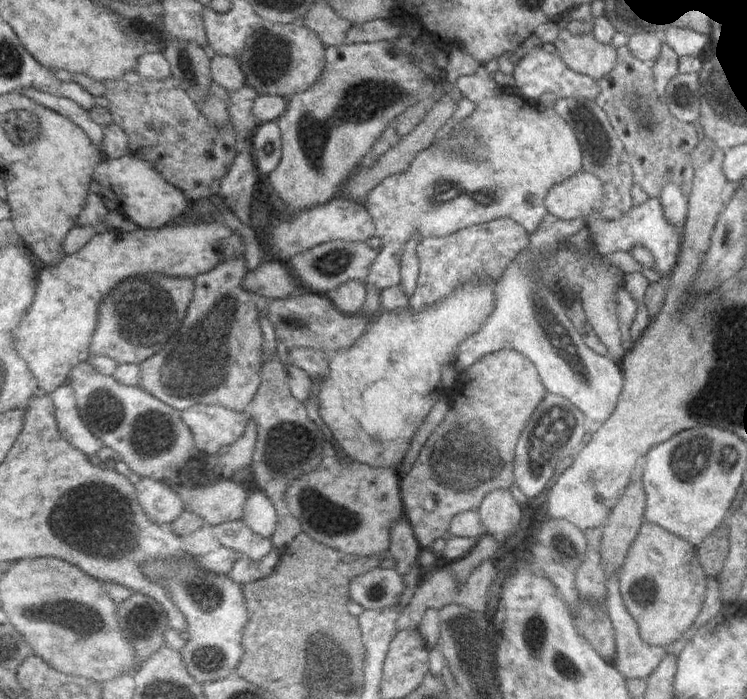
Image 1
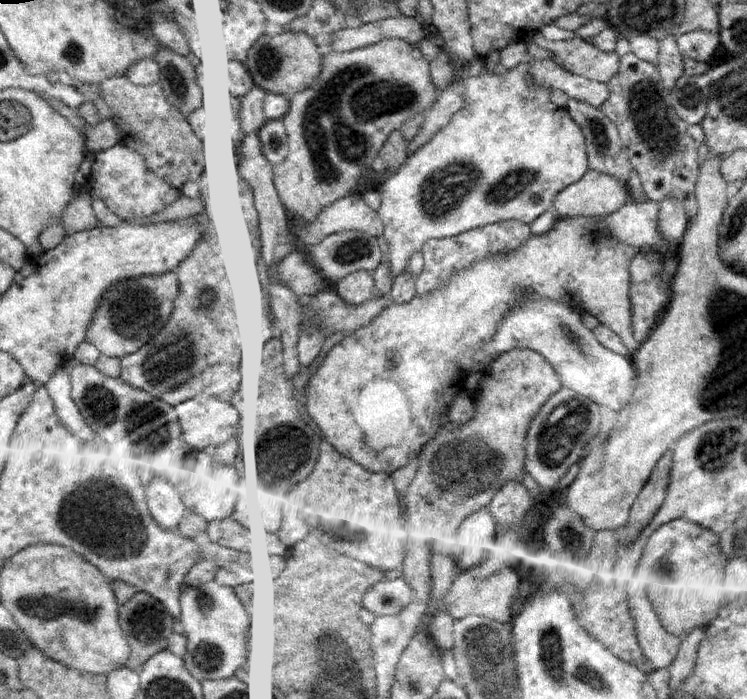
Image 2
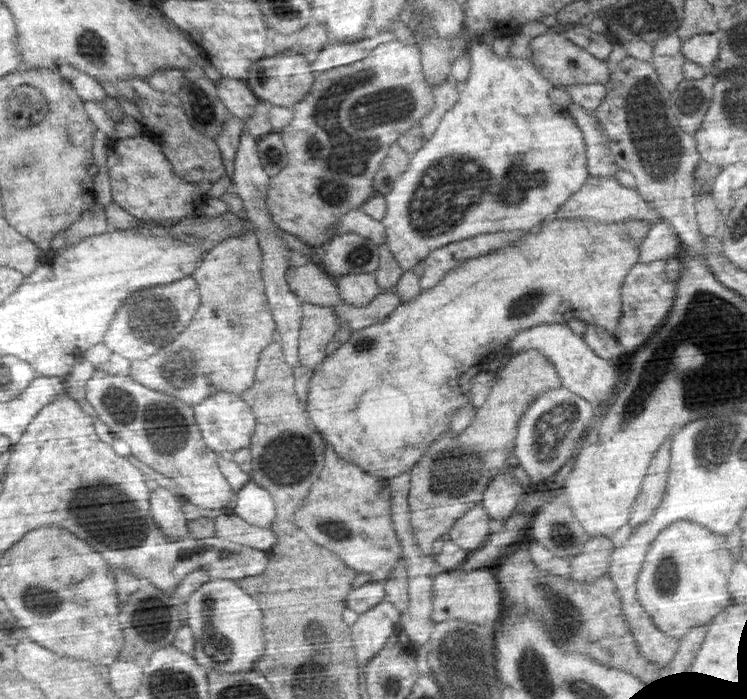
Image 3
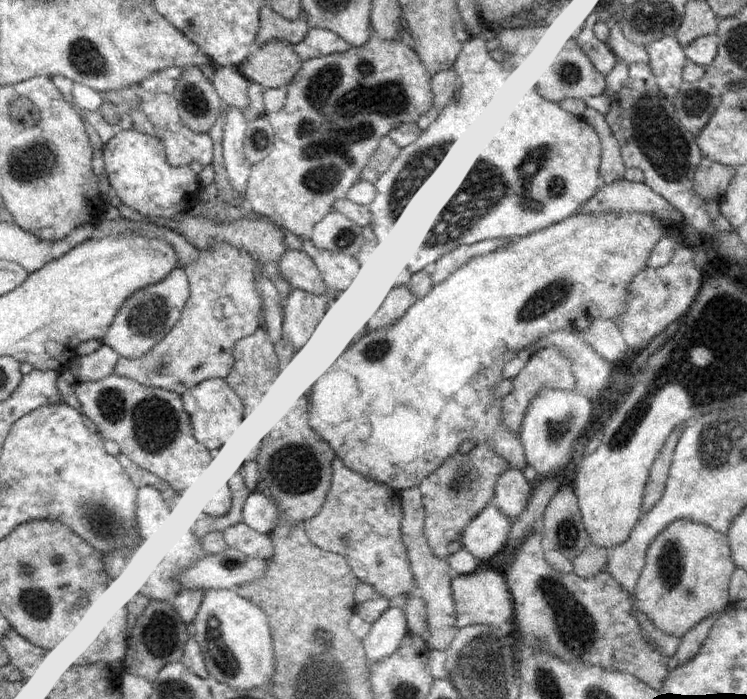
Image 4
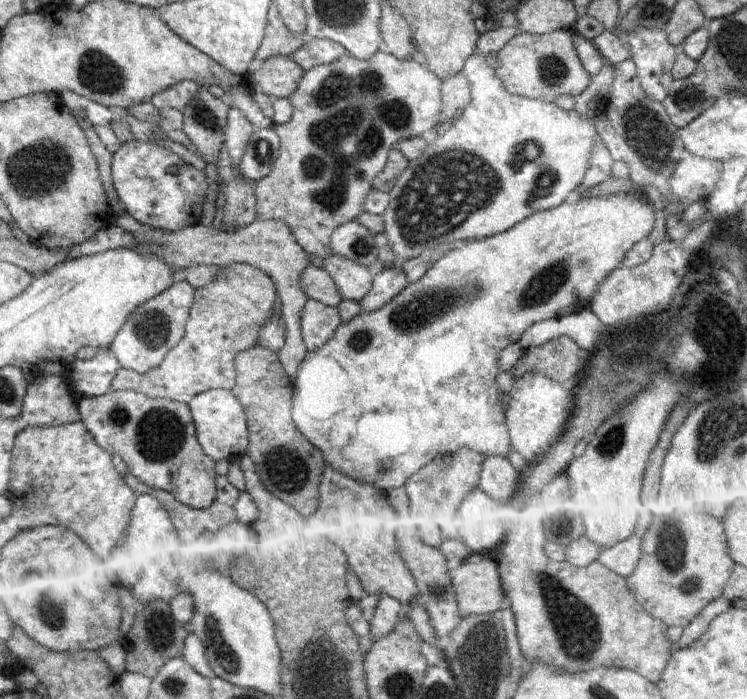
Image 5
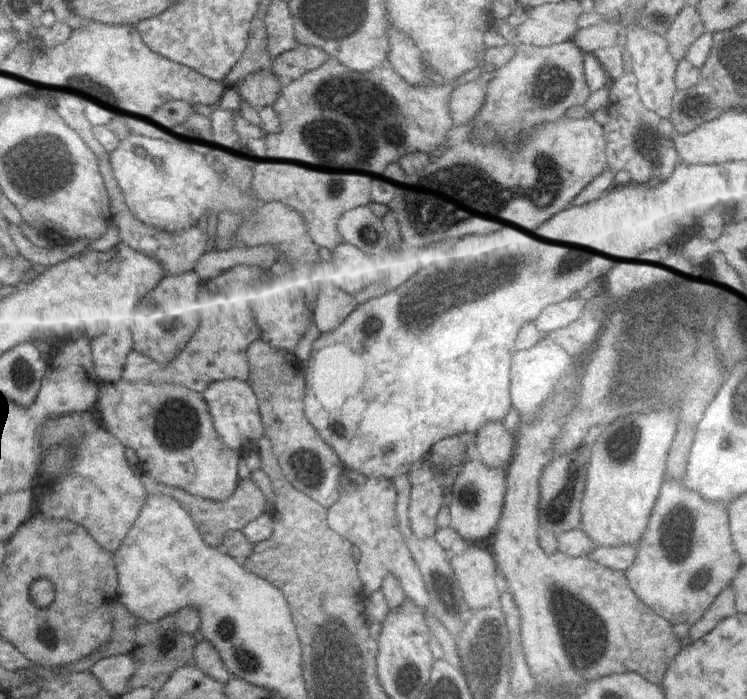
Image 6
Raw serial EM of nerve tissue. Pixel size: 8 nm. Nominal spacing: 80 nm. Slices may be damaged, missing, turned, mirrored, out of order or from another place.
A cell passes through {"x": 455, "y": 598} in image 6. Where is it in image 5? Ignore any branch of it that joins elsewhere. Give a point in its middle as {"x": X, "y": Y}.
{"x": 429, "y": 568}

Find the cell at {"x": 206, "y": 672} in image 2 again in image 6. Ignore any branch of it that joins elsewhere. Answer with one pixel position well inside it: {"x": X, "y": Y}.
{"x": 165, "y": 567}

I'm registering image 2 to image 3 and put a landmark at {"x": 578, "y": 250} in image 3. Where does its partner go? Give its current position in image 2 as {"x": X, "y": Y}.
{"x": 582, "y": 238}

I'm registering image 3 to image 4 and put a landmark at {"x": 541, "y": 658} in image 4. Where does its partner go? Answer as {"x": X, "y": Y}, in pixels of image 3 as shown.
{"x": 528, "y": 656}

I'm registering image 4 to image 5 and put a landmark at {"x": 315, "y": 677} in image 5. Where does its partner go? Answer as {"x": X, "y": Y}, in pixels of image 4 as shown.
{"x": 316, "y": 683}

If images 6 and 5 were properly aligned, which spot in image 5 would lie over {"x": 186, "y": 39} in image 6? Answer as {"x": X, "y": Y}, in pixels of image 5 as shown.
{"x": 206, "y": 26}

